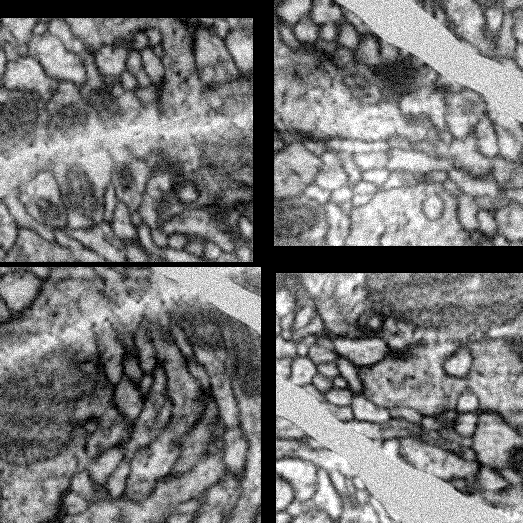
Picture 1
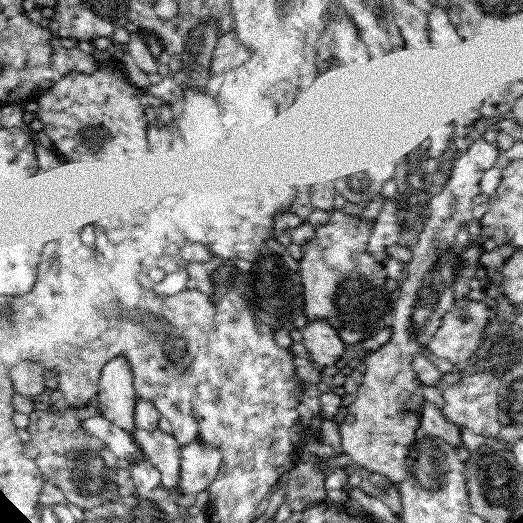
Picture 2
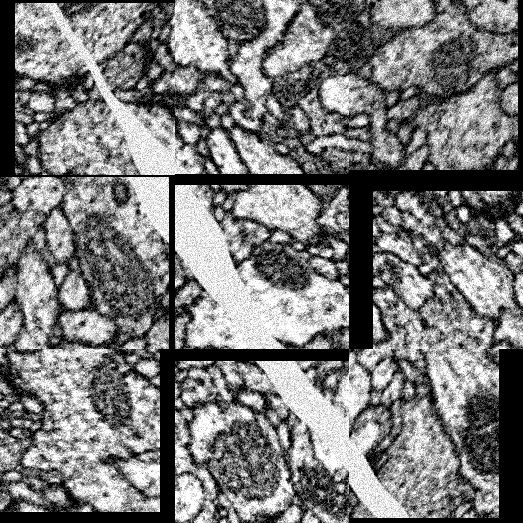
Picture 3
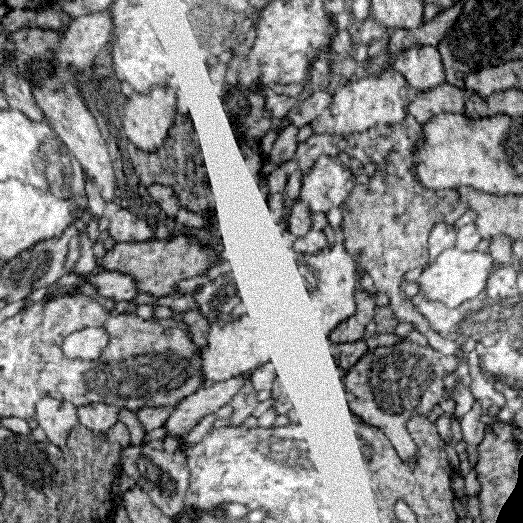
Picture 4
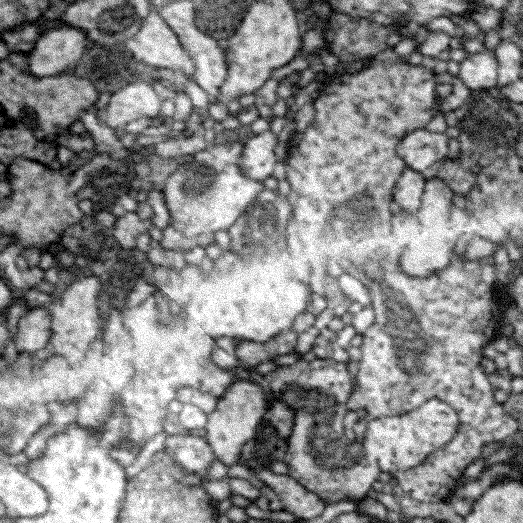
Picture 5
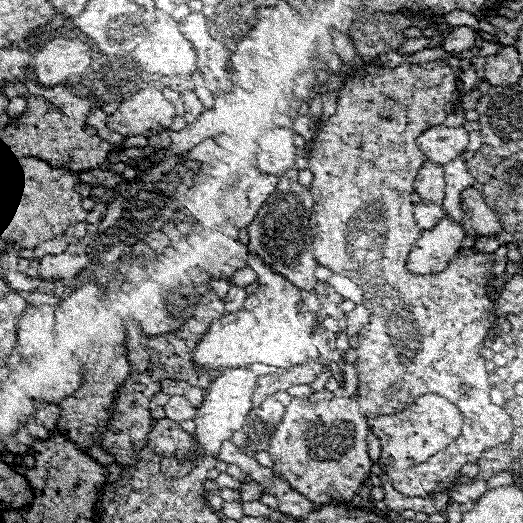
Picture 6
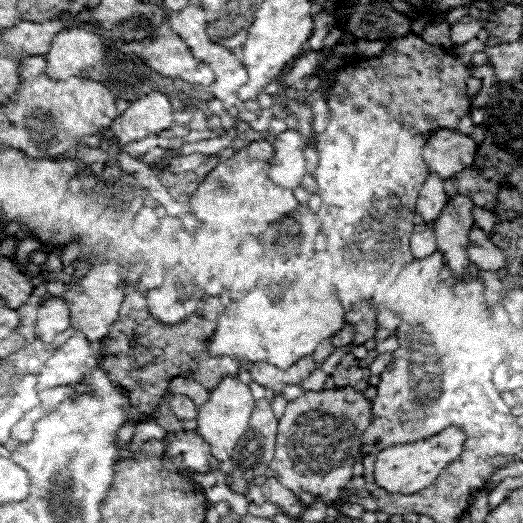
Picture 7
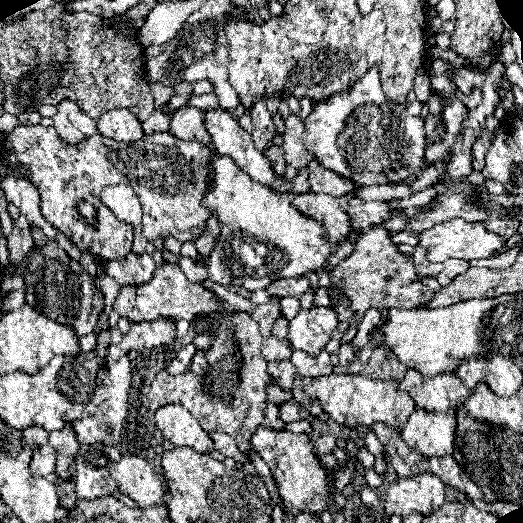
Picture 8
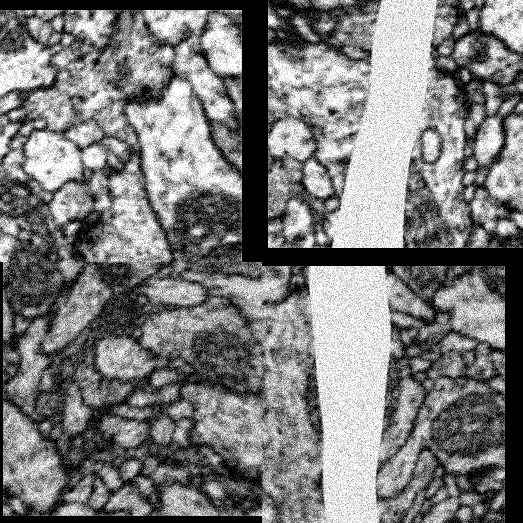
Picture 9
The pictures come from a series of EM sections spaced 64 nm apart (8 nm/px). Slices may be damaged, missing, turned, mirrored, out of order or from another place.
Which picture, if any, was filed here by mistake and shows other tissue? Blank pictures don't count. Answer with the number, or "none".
1

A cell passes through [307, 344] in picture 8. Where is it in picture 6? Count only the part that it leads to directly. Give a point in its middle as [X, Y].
[159, 310]

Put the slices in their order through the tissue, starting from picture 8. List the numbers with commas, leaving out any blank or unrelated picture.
8, 4, 9, 3, 7, 5, 6, 2

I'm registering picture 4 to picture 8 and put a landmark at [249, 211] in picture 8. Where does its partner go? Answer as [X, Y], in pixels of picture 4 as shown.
[234, 344]

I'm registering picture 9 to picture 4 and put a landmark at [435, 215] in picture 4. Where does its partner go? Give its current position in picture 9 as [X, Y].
[100, 121]

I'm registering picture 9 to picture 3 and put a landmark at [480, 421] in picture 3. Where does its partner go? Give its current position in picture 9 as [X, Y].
[208, 228]

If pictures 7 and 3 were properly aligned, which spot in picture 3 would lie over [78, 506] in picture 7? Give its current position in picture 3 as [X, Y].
[474, 454]

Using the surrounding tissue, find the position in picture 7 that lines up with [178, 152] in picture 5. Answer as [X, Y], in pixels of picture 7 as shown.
[198, 162]

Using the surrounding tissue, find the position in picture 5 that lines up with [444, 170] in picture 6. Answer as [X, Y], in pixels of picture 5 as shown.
[421, 177]

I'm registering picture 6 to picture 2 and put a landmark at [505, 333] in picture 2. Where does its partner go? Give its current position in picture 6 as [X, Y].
[103, 90]

